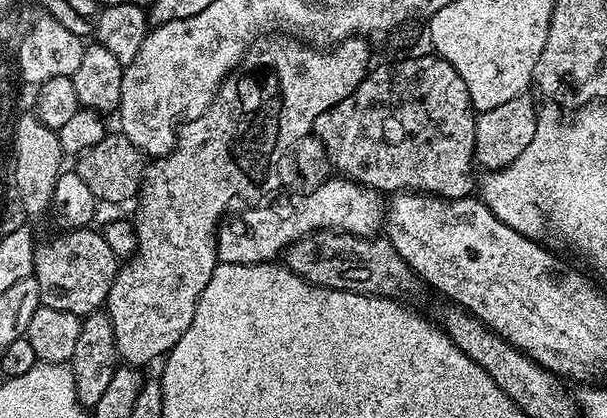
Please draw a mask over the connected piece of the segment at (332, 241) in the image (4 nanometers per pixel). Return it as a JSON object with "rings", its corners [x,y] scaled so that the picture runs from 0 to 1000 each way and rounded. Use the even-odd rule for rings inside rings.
{"rings":[[[521,553],[488,569],[471,593],[470,620],[470,646],[494,660],[502,677],[517,677],[524,687],[631,711],[675,706],[692,687],[689,660],[634,567],[596,569],[557,553]]]}

